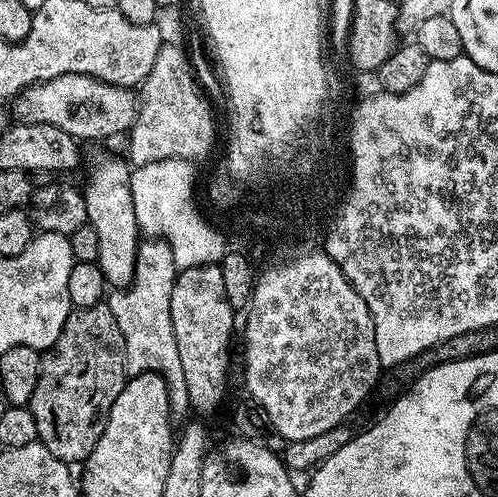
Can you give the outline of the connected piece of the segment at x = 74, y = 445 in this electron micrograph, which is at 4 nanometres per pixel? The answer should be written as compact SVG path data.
M106 303L84 309L72 308L57 343L53 343L42 354L42 358L37 387L33 387L29 402L33 420L37 422L38 441L57 459L68 463L82 463L91 454L93 447L97 447L97 439L101 439L101 431L105 431L109 411L113 403L117 403L117 395L121 395L129 376L125 339L121 335L121 327L117 327L117 319L113 319L111 308Z

